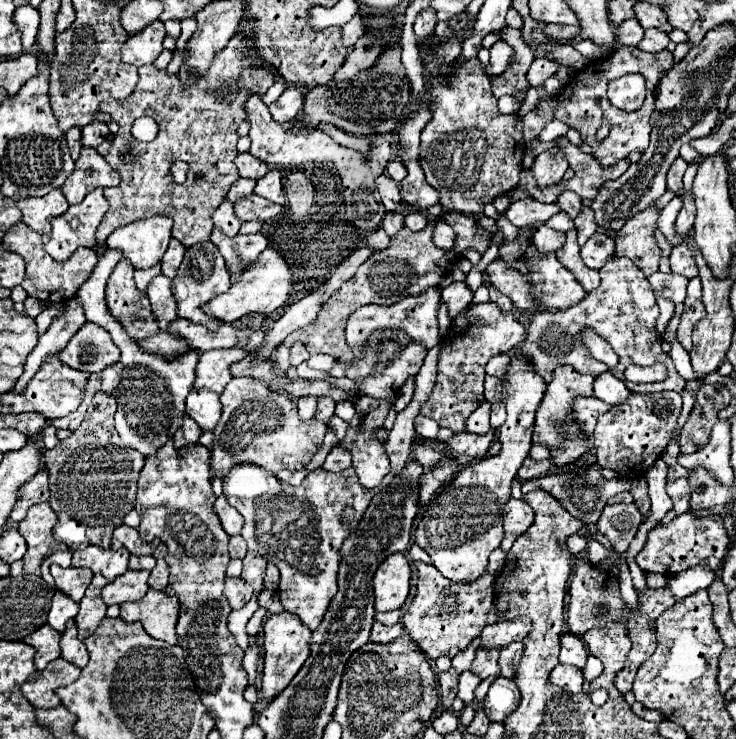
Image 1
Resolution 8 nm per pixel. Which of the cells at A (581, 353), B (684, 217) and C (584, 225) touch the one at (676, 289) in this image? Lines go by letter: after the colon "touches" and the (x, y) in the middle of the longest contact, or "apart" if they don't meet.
A: touches (650, 286)
B: apart
C: apart

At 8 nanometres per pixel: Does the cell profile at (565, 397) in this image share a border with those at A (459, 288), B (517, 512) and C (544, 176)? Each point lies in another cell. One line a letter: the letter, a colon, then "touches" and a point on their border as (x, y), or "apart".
A: apart
B: apart
C: apart

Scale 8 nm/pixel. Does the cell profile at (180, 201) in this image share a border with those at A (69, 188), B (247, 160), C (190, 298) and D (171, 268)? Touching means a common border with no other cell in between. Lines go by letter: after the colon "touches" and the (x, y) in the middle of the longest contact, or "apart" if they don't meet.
A: touches (115, 171)
B: touches (235, 165)
C: touches (197, 243)
D: touches (179, 241)

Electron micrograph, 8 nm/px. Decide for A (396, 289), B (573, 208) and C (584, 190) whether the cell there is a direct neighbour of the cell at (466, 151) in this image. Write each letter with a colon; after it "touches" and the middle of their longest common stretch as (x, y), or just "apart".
A: touches (461, 212)
B: apart
C: touches (519, 177)

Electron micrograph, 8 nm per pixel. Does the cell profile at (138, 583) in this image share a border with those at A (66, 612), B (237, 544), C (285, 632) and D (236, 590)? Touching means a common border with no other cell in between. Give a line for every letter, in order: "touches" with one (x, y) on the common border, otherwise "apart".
A: apart
B: apart
C: apart
D: apart

